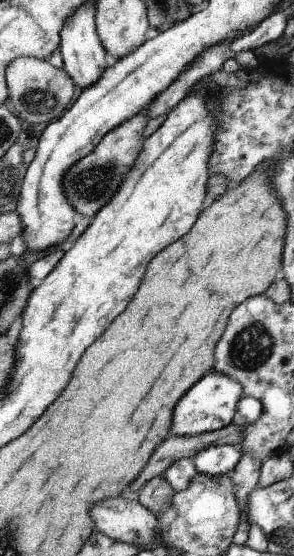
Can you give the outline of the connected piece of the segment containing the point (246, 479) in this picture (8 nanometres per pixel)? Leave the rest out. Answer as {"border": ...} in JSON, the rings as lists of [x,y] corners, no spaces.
{"border":[[[242,454],[239,464],[231,472],[231,480],[235,491],[237,504],[241,509],[242,522],[247,521],[247,496],[255,490],[259,482],[259,474],[262,462],[257,462],[251,454]]]}

